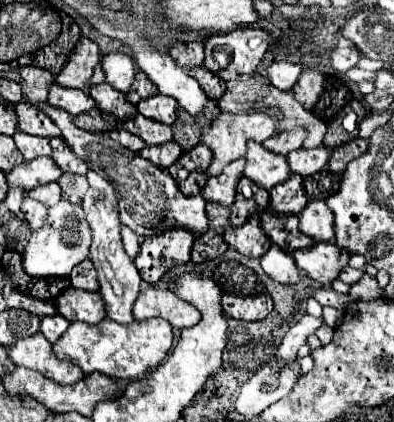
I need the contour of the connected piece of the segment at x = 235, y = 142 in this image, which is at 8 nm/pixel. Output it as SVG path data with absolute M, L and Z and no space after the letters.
M250 111L250 113L222 113L218 115L210 129L202 135L202 143L212 149L212 165L208 167L208 175L218 175L230 161L240 159L246 155L246 143L250 139L262 143L272 137L276 131L276 117L270 117L264 111Z

